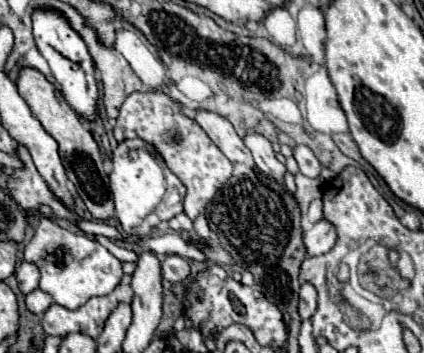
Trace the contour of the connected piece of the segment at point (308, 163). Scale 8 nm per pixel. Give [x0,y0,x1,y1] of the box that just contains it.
[294,145,322,179]

